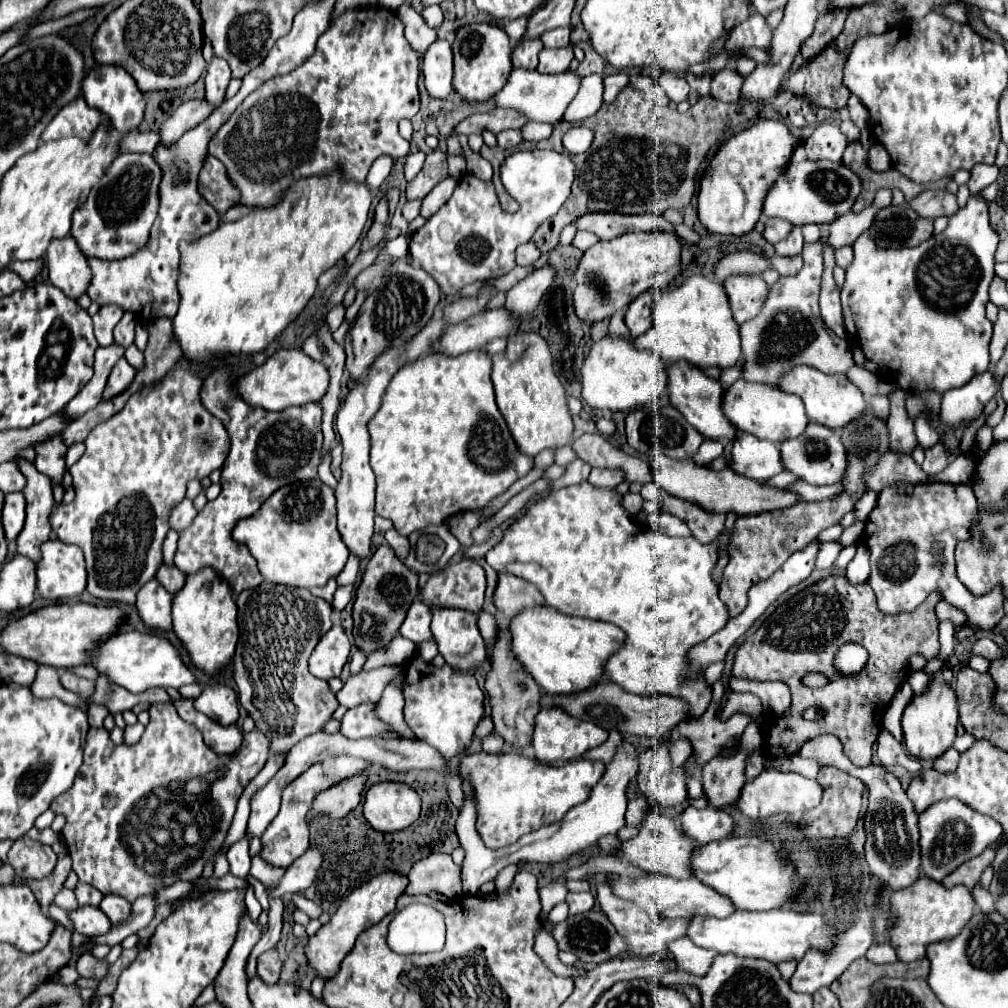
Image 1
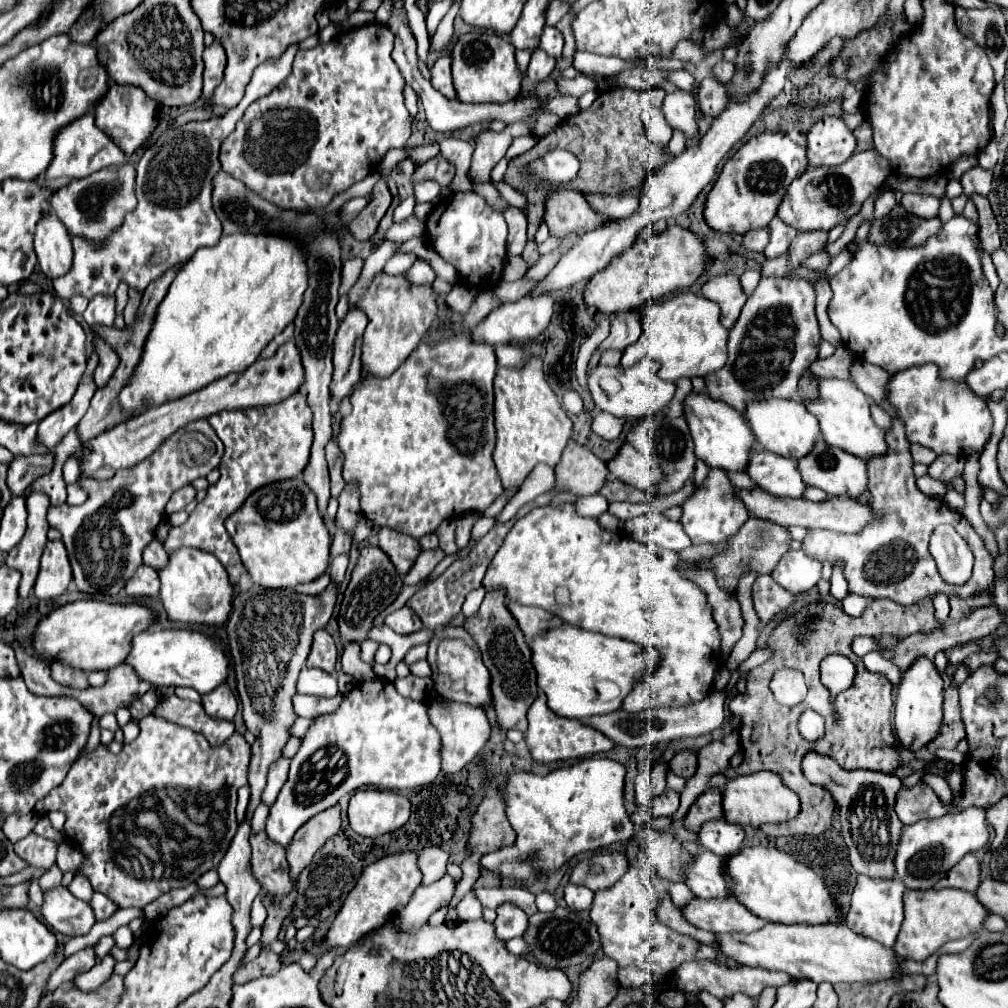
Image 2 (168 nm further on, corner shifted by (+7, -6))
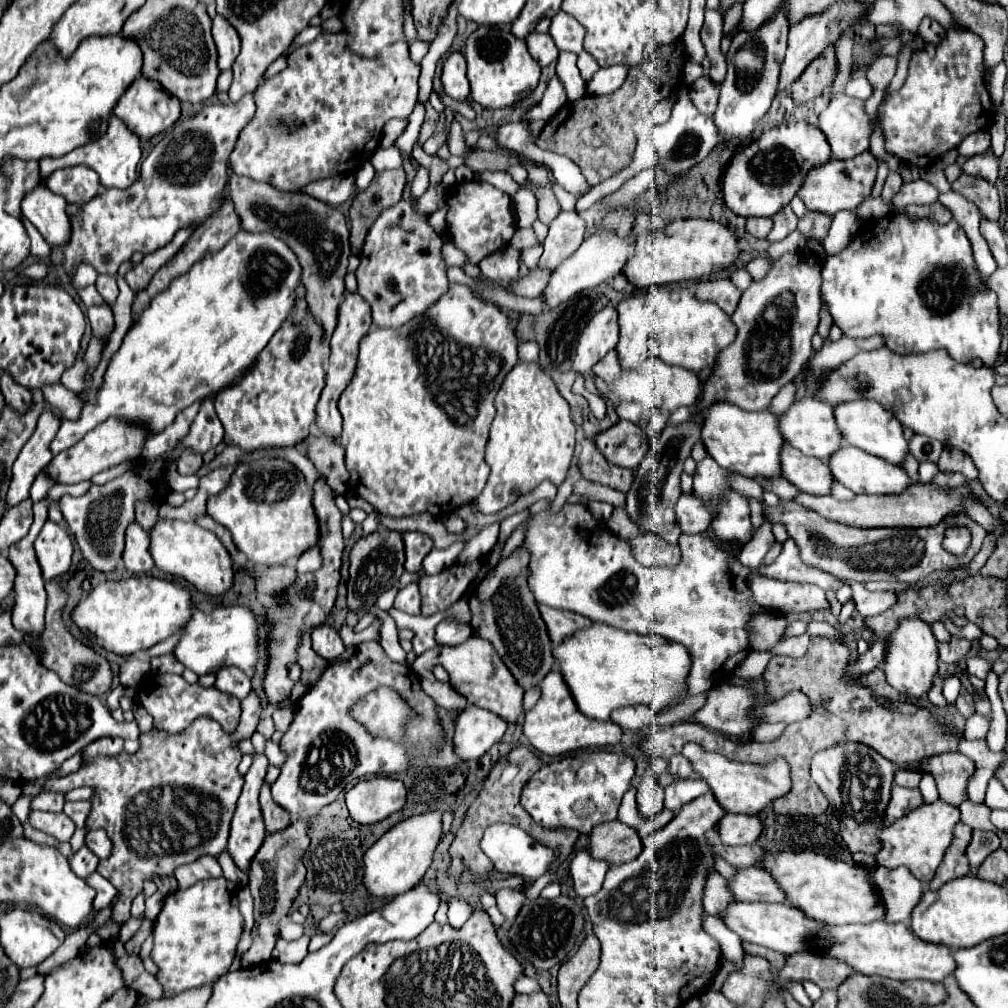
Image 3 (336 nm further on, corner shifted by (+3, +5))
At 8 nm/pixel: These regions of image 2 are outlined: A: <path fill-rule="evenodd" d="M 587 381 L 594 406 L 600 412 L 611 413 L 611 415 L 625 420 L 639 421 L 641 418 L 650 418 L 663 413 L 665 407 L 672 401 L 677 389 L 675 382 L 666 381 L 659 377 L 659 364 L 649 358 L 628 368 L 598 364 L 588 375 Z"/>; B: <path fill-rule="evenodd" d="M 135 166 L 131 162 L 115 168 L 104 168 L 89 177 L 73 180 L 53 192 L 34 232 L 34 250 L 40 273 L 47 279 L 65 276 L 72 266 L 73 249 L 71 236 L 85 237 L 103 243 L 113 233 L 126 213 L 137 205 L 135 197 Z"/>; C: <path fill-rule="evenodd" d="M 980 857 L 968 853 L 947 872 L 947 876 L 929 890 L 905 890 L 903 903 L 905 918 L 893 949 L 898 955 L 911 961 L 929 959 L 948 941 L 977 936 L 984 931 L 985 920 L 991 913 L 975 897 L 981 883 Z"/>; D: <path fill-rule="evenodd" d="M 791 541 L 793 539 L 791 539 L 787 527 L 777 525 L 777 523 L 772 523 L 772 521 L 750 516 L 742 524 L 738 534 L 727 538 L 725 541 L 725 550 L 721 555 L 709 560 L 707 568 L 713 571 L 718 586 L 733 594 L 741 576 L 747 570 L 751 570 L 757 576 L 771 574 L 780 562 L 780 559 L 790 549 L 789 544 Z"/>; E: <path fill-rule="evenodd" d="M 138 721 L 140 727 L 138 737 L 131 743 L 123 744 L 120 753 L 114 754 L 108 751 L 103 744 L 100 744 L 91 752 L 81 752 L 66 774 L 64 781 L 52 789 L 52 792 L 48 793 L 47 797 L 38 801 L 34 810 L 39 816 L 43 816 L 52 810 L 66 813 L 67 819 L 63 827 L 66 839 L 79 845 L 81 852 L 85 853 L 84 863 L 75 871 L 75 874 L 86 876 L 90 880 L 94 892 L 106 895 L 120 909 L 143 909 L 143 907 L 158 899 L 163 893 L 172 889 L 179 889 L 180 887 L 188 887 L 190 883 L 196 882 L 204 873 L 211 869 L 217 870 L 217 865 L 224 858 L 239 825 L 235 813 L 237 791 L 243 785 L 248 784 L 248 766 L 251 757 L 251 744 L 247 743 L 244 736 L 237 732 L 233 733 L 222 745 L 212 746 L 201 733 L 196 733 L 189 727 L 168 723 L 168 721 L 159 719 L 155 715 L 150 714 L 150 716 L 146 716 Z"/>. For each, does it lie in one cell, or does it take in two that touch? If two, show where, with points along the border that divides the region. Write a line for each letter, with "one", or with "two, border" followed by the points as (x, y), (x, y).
A: one
B: two, border (47, 206), (59, 218), (70, 236)
C: two, border (933, 889), (952, 887), (968, 890), (974, 894)
D: one
E: one

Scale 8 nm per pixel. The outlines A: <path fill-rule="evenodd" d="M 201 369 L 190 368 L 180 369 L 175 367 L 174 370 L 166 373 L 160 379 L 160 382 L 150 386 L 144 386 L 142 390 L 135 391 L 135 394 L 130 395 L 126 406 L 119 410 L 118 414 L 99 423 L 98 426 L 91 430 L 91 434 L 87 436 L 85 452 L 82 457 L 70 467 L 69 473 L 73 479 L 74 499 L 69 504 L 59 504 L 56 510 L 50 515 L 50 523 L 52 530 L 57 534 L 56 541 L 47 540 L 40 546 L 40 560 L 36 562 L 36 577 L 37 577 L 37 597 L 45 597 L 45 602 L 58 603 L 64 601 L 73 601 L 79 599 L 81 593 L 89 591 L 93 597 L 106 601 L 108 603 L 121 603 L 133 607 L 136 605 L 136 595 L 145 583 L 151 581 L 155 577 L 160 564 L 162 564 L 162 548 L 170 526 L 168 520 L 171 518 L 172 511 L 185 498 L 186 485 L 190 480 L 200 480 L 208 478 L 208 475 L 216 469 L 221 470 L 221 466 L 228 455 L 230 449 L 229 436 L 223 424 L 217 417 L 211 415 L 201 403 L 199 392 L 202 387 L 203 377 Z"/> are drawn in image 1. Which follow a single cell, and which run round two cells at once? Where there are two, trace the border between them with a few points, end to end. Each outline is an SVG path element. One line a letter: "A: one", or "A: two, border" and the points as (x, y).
A: two, border (58, 537), (62, 542), (75, 544), (82, 551), (87, 576), (86, 588)

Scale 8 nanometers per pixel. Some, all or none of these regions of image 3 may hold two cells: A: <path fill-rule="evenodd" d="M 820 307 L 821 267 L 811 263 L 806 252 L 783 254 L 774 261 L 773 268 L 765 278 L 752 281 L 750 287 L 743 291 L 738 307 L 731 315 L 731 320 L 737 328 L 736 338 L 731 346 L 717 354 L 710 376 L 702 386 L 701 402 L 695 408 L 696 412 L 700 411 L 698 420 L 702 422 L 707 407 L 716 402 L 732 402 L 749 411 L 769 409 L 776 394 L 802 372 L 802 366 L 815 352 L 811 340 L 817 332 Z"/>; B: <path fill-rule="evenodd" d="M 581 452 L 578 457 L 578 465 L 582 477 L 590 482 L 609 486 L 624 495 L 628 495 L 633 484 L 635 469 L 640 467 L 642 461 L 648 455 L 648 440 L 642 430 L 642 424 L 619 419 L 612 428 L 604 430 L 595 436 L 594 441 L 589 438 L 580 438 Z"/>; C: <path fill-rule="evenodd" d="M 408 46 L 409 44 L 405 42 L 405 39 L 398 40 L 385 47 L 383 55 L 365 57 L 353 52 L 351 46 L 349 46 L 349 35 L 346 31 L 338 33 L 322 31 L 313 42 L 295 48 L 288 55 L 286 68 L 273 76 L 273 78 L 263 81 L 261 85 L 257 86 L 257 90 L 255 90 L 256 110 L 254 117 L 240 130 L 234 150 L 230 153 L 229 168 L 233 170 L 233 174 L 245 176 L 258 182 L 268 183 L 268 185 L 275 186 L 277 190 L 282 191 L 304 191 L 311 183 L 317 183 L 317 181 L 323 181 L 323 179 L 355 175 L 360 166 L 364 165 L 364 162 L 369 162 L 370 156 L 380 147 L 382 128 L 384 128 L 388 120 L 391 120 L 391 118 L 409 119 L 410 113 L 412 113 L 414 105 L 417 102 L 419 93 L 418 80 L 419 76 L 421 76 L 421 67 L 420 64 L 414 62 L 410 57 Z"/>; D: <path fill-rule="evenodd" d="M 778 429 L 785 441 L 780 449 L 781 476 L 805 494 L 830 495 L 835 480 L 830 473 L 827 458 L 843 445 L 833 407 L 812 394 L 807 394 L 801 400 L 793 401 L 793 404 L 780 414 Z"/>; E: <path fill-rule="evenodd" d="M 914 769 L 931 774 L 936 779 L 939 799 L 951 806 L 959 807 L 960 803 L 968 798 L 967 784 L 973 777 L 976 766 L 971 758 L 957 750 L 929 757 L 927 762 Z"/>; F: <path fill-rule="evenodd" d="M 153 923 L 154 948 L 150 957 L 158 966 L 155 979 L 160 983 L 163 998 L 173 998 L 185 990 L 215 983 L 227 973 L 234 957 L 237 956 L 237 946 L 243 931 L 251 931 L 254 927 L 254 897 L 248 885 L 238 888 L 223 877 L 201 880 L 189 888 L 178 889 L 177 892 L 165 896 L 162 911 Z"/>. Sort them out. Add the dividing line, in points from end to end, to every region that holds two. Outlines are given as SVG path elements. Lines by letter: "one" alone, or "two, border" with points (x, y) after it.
A: one
B: two, border (594, 441), (597, 449), (609, 461), (634, 471)
C: one
D: two, border (785, 443), (796, 447), (805, 455), (819, 457), (826, 461)
E: one
F: two, border (238, 888), (236, 890), (236, 897), (238, 911), (243, 917), (243, 930)

